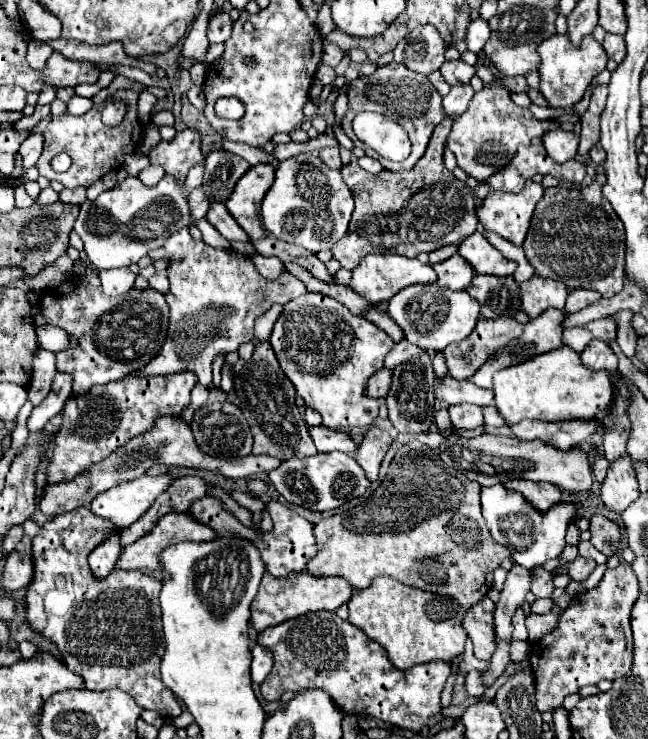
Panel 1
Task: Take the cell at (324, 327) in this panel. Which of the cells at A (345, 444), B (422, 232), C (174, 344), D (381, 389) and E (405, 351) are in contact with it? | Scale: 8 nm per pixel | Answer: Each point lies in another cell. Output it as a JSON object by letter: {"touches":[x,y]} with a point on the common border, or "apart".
{"A":{"touches":[334,429]},"B":"apart","C":{"touches":[294,298]},"D":{"touches":[367,383]},"E":{"touches":[387,355]}}

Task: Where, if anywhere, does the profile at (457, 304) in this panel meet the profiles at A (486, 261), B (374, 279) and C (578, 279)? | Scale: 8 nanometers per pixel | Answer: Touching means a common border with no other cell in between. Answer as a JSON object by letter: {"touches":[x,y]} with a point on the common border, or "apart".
{"A":"apart","B":{"touches":[408,286]},"C":"apart"}

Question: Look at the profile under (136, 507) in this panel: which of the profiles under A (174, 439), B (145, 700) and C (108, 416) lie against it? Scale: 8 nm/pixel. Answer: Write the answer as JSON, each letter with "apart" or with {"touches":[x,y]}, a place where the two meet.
{"A":{"touches":[115,485]},"B":{"touches":[102,518]},"C":"apart"}

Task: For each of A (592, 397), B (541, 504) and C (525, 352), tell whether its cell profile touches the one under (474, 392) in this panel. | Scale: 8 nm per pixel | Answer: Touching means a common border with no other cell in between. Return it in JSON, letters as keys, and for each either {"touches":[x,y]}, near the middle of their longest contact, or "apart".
{"A":{"touches":[493,397]},"B":"apart","C":{"touches":[480,386]}}

